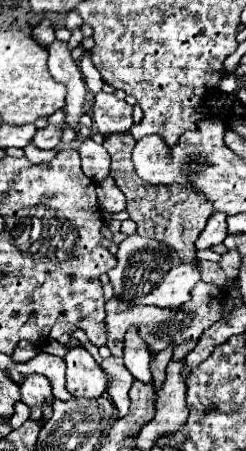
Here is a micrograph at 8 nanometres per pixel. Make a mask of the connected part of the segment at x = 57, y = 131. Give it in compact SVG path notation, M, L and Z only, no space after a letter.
M48 124L46 128L36 132L32 144L38 148L44 148L44 150L54 150L60 144L62 128L64 128L64 124Z

